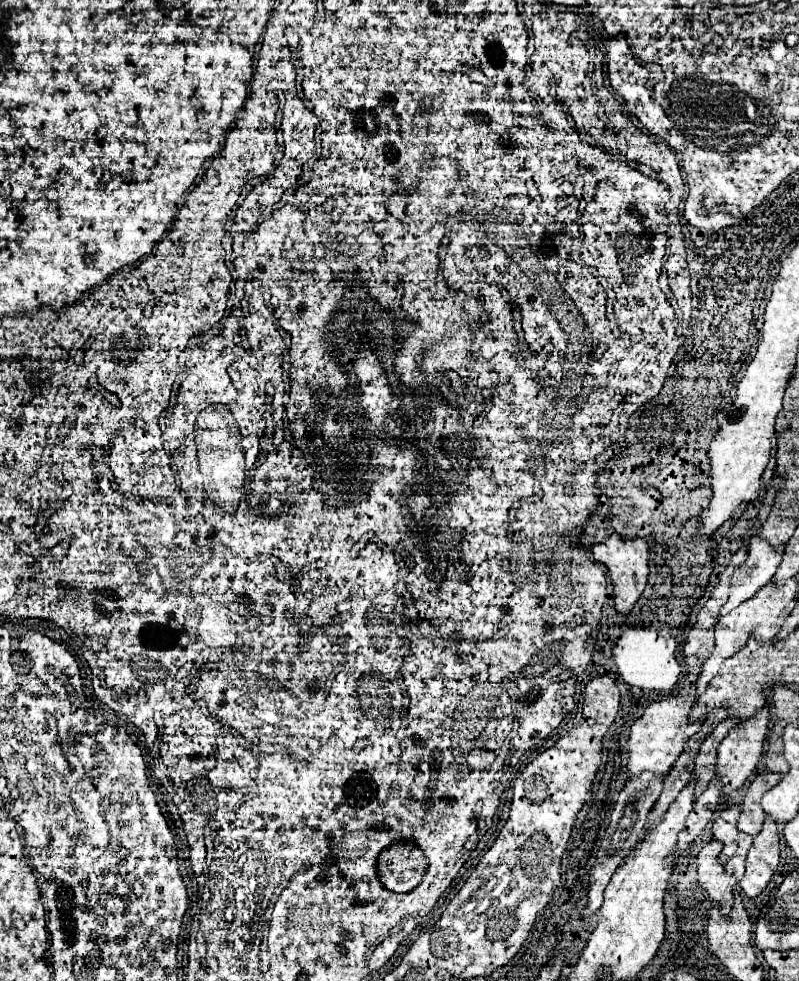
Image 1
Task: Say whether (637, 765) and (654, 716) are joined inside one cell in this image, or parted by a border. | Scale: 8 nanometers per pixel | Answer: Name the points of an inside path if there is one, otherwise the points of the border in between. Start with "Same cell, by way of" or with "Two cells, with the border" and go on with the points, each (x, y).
Same cell, by way of (645, 738)

